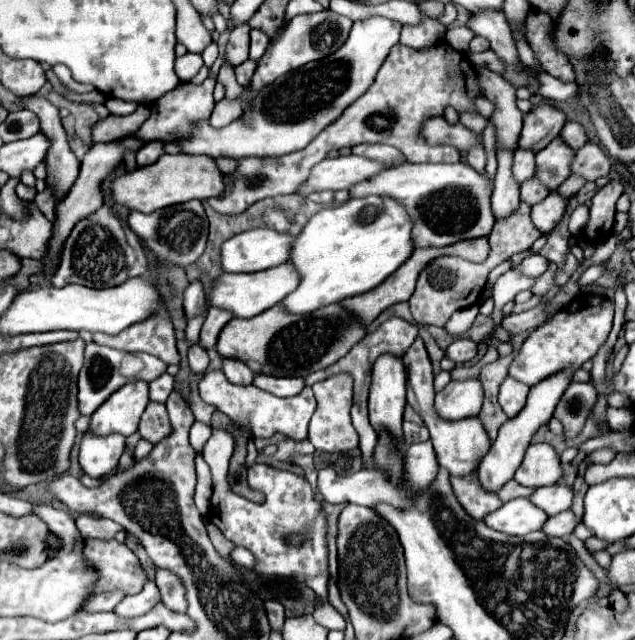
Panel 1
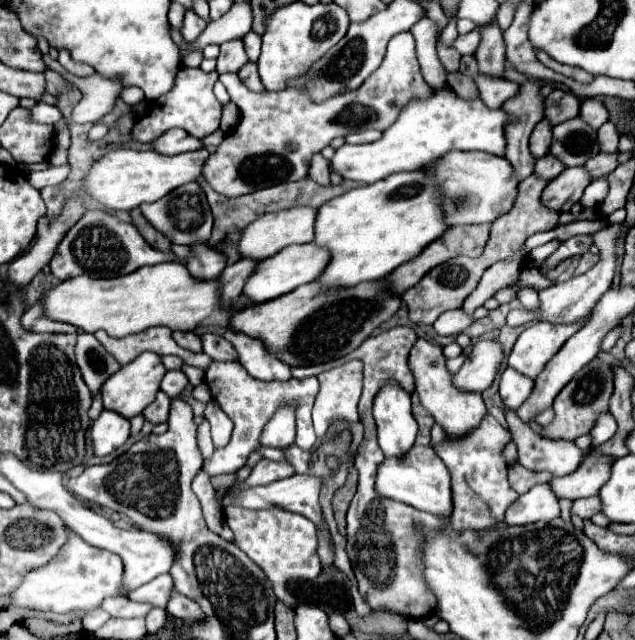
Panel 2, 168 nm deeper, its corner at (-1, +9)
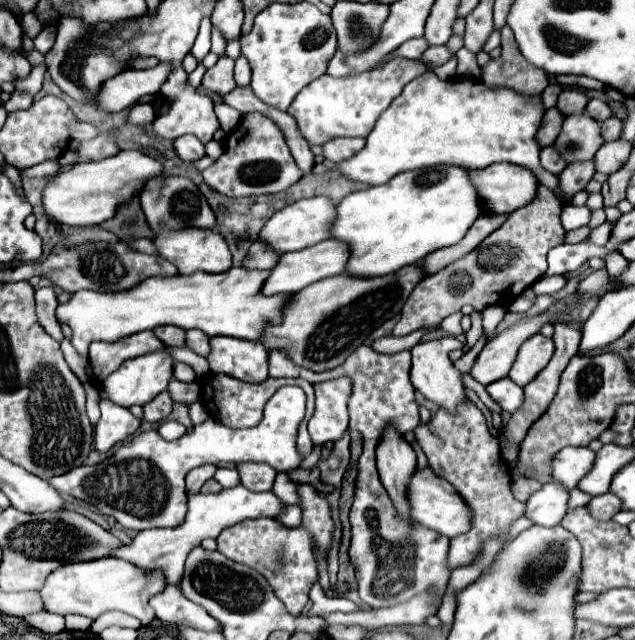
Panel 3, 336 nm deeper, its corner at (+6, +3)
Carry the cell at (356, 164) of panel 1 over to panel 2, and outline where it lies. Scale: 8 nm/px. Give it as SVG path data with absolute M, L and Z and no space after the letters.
M449 87L443 91L433 91L425 101L411 101L399 113L397 121L385 131L383 139L369 145L349 145L339 147L329 161L329 167L343 179L359 183L375 183L399 171L417 171L427 163L439 159L451 149L457 151L485 151L491 155L503 155L505 135L503 127L511 121L503 109L489 109L481 99L465 101L457 97Z

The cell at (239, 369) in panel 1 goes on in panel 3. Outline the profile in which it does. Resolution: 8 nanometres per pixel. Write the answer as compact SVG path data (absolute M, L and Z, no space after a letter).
M188 329L186 331L186 347L190 347L196 353L200 353L202 357L208 355L208 341L210 339L200 329Z

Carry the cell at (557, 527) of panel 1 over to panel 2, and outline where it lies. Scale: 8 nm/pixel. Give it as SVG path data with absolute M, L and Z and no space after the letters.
M585 497L585 499L577 499L573 501L573 507L571 507L571 515L577 515L581 519L589 519L593 517L595 513L599 513L599 497Z

